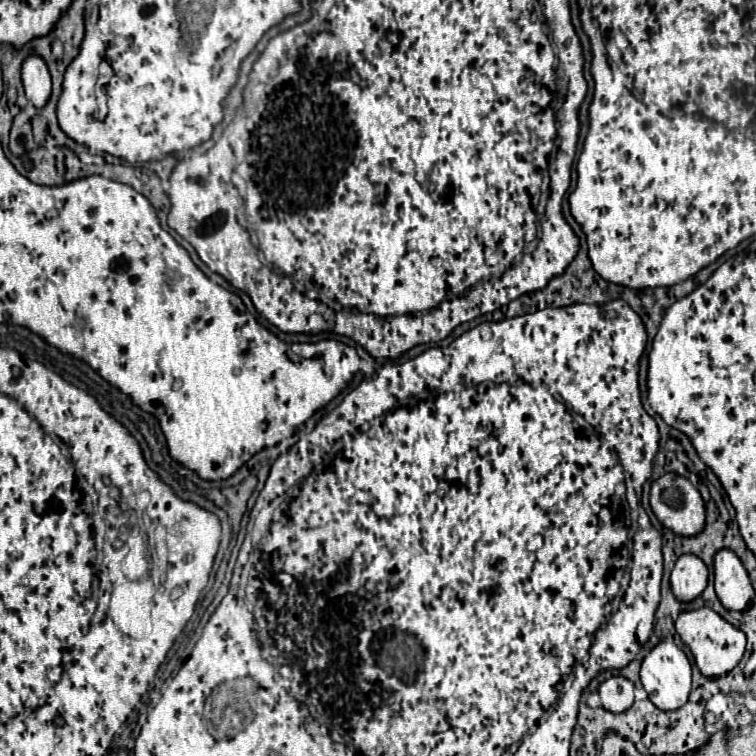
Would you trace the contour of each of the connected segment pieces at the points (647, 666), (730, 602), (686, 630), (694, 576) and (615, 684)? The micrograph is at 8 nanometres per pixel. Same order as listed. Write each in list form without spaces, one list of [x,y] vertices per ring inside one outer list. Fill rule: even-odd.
[[[662,640],[642,662],[642,670],[640,670],[640,678],[642,678],[642,686],[648,692],[650,702],[664,710],[664,712],[672,712],[682,708],[688,702],[688,694],[690,694],[690,662],[688,656],[670,640]]]
[[[722,550],[714,556],[714,586],[722,606],[730,612],[744,612],[754,604],[754,588],[750,588],[750,578],[738,556],[730,550]]]
[[[704,606],[700,610],[682,612],[678,616],[678,620],[676,620],[676,632],[680,634],[682,642],[692,652],[694,662],[696,662],[700,674],[706,676],[706,678],[722,678],[722,676],[726,676],[742,660],[744,646],[746,646],[744,632],[738,630],[738,628],[734,628],[732,624],[728,624],[712,608]]]
[[[684,554],[676,560],[670,576],[670,588],[680,602],[692,602],[694,598],[698,598],[706,584],[708,568],[702,560],[698,560],[698,556]]]
[[[612,676],[606,682],[602,682],[598,694],[600,694],[602,708],[614,714],[626,712],[634,704],[634,686],[630,680],[620,676]]]

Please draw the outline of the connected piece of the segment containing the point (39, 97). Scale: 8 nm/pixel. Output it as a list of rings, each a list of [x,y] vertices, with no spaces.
[[[30,56],[22,64],[22,82],[26,90],[26,98],[36,106],[42,108],[50,100],[52,94],[52,82],[50,82],[50,72],[44,64],[42,58]]]

